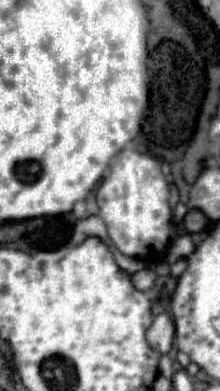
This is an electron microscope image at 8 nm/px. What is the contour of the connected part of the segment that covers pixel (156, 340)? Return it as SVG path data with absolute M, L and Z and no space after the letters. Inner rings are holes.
M166 313L154 317L154 323L146 333L146 341L154 351L166 355L172 349L172 341L174 341L174 321Z

